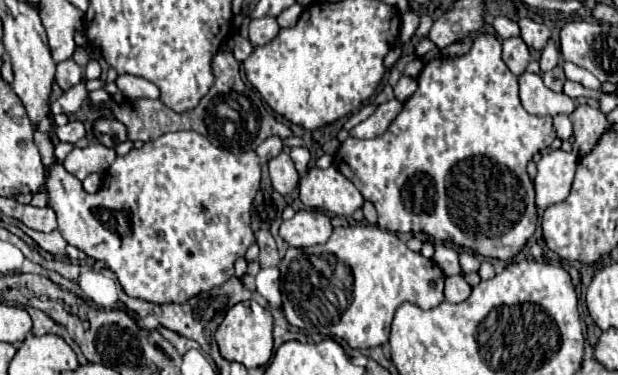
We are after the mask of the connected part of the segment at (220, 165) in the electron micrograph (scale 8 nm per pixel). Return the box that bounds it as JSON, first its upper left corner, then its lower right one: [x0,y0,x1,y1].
[33,126,261,304]

